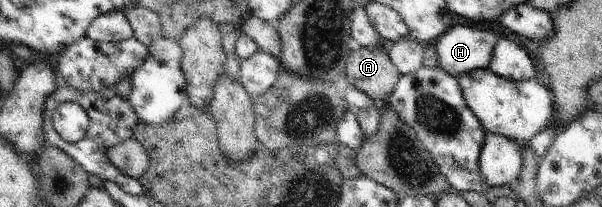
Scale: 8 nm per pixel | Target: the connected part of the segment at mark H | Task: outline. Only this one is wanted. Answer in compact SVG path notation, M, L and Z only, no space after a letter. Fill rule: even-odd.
M455 24L437 37L434 49L438 55L438 67L457 80L464 74L486 69L499 38L485 29Z

